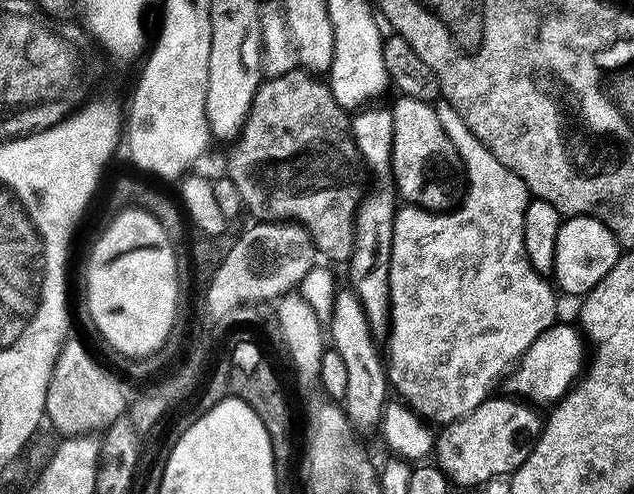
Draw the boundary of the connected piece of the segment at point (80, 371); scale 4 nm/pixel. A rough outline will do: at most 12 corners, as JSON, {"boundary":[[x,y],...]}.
{"boundary":[[66,341],[45,417],[66,439],[126,415],[124,383]]}

